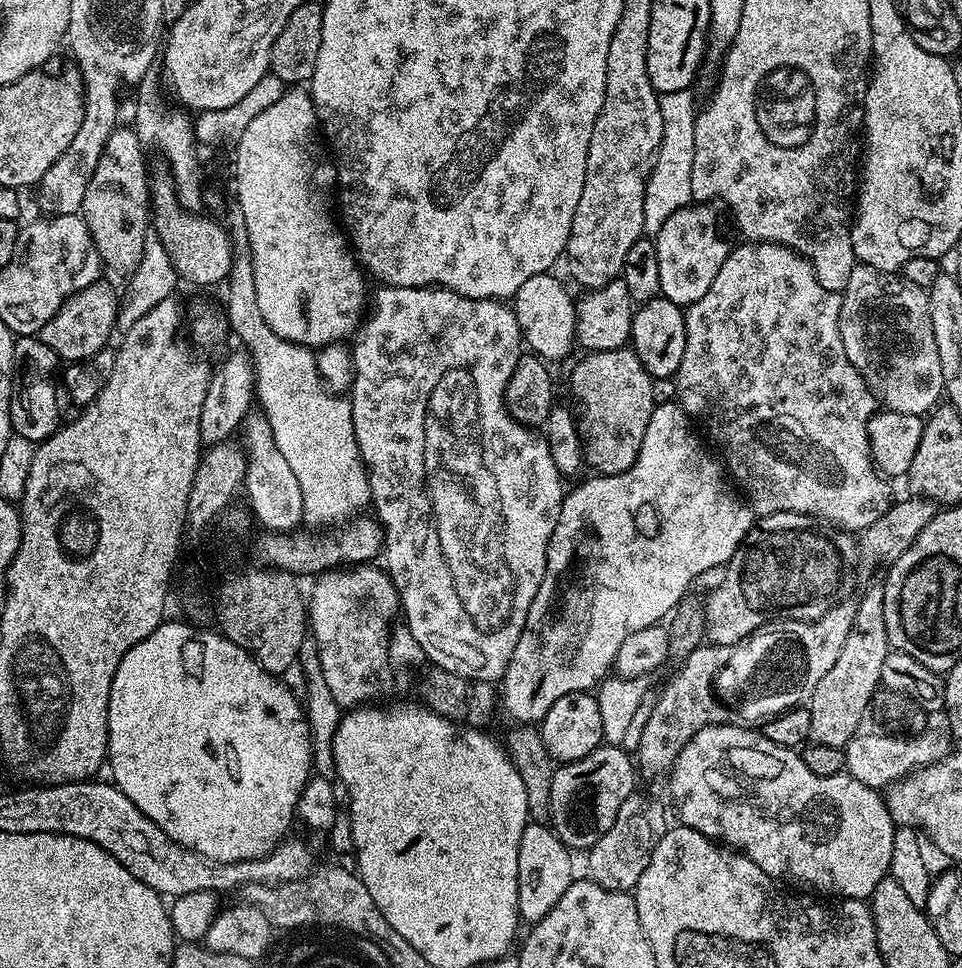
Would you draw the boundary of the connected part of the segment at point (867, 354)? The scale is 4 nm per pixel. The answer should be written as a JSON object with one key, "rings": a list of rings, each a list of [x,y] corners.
{"rings":[[[856,263],[850,270],[850,282],[846,282],[840,297],[840,337],[846,350],[846,358],[850,358],[854,370],[862,374],[866,386],[887,411],[927,417],[932,409],[941,403],[944,396],[942,366],[937,358],[938,370],[932,370],[932,350],[918,350],[916,342],[908,342],[912,336],[898,336],[900,332],[934,336],[929,293],[914,286],[914,282],[904,279],[903,275],[883,272],[874,266]]]}

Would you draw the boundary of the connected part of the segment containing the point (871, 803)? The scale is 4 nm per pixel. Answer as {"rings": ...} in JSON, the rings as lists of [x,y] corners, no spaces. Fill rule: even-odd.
{"rings":[[[708,725],[701,728],[682,746],[680,753],[672,764],[668,778],[668,788],[672,791],[672,804],[676,807],[677,814],[680,815],[679,823],[683,827],[698,830],[704,836],[709,836],[711,840],[737,852],[744,853],[758,866],[762,866],[762,870],[777,882],[793,880],[796,884],[805,884],[806,887],[813,888],[813,890],[808,889],[813,893],[825,892],[828,898],[867,901],[873,890],[889,875],[894,836],[898,826],[892,821],[892,815],[888,813],[888,808],[884,805],[883,795],[877,789],[866,786],[847,774],[839,776],[814,774],[814,770],[810,770],[810,766],[806,766],[806,762],[802,762],[799,751],[783,748],[774,742],[770,742],[770,738],[766,738],[763,731],[730,725]]]}

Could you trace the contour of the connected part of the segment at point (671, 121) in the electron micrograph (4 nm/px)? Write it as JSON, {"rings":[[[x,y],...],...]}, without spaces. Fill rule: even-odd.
{"rings":[[[691,91],[666,92],[660,96],[660,109],[662,110],[662,142],[660,150],[656,153],[656,161],[652,164],[652,172],[646,182],[646,194],[642,202],[642,218],[644,231],[655,234],[678,210],[693,203],[690,190],[690,174],[694,170],[694,126],[696,125],[696,105]]]}

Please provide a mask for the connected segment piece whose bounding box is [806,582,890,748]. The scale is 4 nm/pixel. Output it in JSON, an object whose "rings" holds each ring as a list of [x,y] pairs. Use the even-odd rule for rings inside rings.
{"rings":[[[883,583],[870,585],[860,600],[855,601],[855,605],[854,622],[850,626],[850,634],[846,634],[842,654],[838,654],[838,662],[834,662],[834,666],[826,670],[822,682],[814,686],[814,694],[806,704],[810,714],[808,740],[813,744],[835,748],[849,744],[853,736],[861,731],[860,723],[863,722],[864,715],[869,715],[872,697],[881,687],[882,662],[886,662],[890,651],[886,634]]]}

